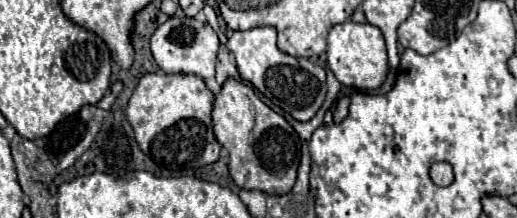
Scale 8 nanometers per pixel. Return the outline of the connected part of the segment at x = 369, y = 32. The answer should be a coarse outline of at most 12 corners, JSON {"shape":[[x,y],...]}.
{"shape":[[346,20],[328,34],[328,66],[374,90],[388,76],[380,28]]}

